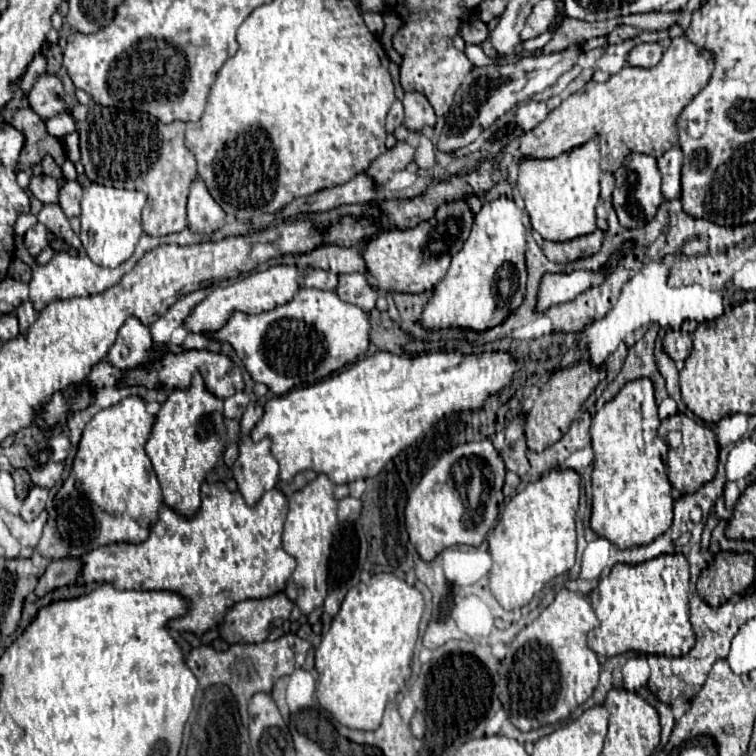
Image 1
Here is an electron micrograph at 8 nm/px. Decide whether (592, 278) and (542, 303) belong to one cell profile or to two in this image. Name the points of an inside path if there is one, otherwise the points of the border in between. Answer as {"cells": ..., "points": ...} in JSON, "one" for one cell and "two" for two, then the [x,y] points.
{"cells":"one","points":[[543,302]]}

